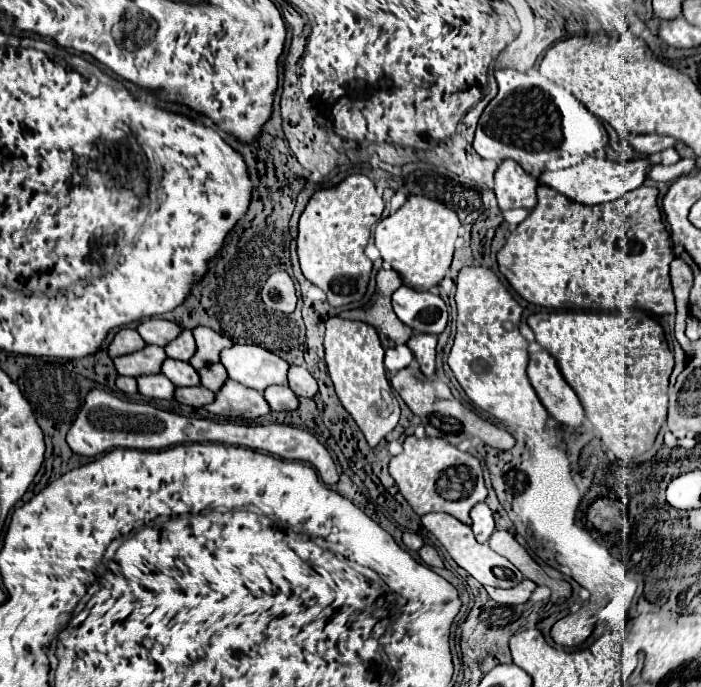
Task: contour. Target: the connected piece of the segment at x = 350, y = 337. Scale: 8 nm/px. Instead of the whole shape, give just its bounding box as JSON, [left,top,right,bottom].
[324,317,400,447]

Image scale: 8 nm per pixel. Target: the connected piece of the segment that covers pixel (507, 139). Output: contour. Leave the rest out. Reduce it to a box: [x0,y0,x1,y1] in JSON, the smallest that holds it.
[474,69,608,177]

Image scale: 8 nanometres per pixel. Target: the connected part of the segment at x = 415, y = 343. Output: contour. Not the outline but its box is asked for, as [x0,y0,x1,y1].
[406,333,436,377]

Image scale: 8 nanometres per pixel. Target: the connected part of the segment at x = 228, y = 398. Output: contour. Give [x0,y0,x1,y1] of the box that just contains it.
[206,379,270,419]

